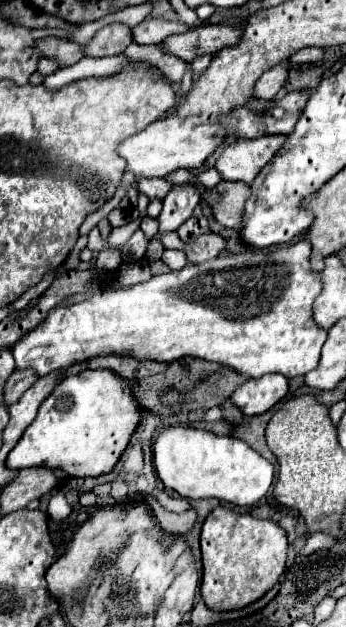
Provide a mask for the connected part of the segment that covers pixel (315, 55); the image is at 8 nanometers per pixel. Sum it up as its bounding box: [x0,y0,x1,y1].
[289,48,323,64]

